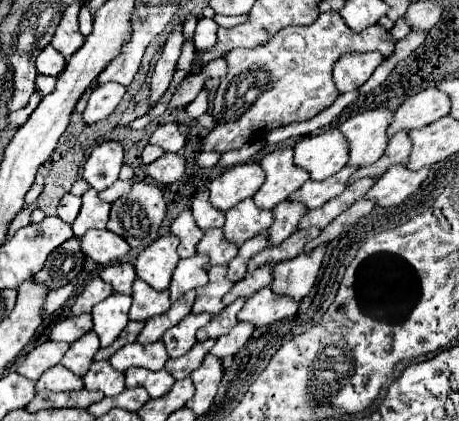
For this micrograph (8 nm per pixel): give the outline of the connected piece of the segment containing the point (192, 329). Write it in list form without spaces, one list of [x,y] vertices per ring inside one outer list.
[[[190,313],[178,325],[174,325],[170,331],[166,331],[162,341],[168,349],[168,355],[174,359],[182,357],[196,343],[196,331],[200,327],[204,327],[208,321],[210,321],[208,313],[198,313],[198,315]]]

